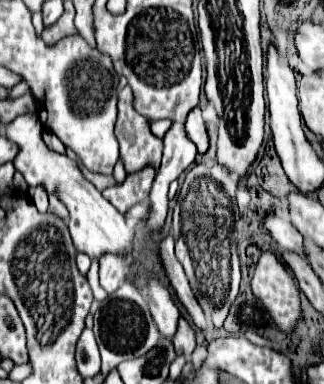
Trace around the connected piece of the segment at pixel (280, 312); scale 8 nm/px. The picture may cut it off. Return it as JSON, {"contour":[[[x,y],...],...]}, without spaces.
{"contour":[[[264,250],[260,254],[260,260],[256,264],[254,276],[252,276],[252,294],[254,298],[260,302],[260,306],[264,308],[264,312],[268,312],[268,316],[272,318],[274,326],[284,332],[284,334],[292,334],[302,318],[302,304],[300,304],[300,290],[296,284],[294,274],[290,272],[290,268],[286,266],[286,262],[272,250]]]}

